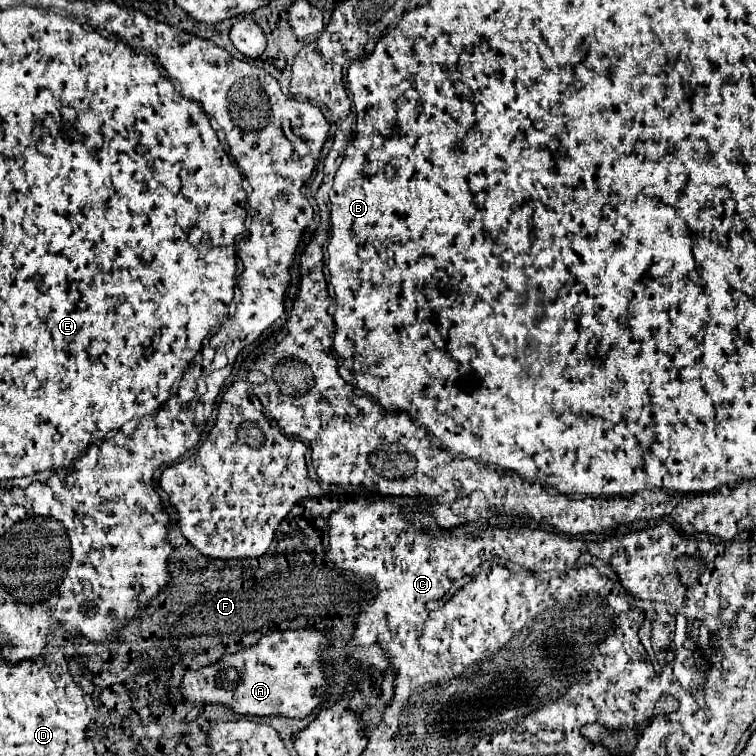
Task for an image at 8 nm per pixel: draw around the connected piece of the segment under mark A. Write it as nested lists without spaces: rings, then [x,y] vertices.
[[[272,631],[252,647],[244,647],[220,661],[188,671],[180,693],[190,703],[228,705],[238,715],[308,717],[320,703],[326,673],[320,665],[320,645],[328,643],[320,631]]]

